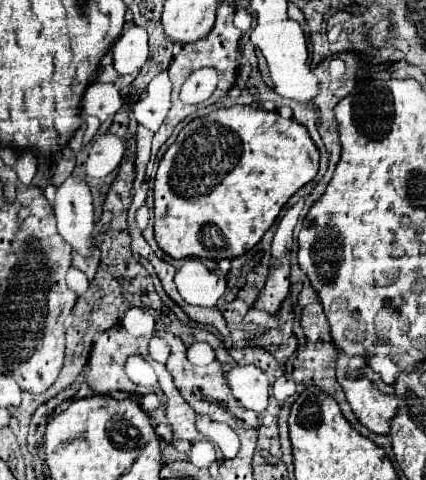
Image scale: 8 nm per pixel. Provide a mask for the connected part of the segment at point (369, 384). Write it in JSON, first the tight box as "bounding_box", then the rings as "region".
{"bounding_box":[336,352,399,436],"region":[[[342,352],[338,354],[336,374],[338,374],[338,382],[340,382],[340,386],[342,386],[344,394],[346,394],[346,400],[352,406],[352,412],[356,414],[360,424],[364,424],[374,434],[388,436],[392,416],[396,416],[399,407],[393,386],[386,386],[382,382],[382,378],[368,368],[364,358],[360,358],[360,356],[344,356]]]}

